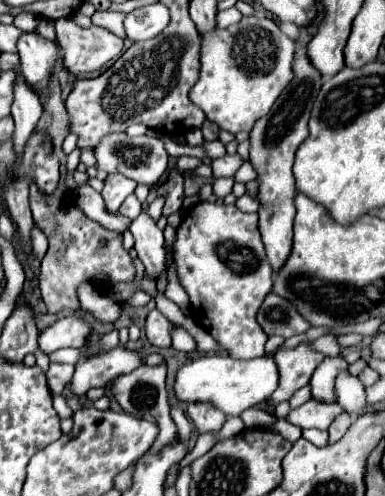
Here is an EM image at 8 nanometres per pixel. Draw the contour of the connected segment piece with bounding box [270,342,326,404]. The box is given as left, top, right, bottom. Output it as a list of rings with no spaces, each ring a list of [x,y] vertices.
[[[300,342],[296,348],[278,350],[274,360],[280,372],[280,388],[276,388],[276,392],[270,396],[270,402],[278,404],[288,400],[298,388],[306,386],[324,358],[326,354],[314,350],[310,342]]]

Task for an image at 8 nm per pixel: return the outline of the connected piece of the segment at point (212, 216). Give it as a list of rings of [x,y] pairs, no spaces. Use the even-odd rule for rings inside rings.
[[[198,202],[186,210],[182,224],[176,228],[174,260],[182,286],[190,296],[190,316],[222,346],[230,356],[252,358],[264,354],[268,336],[260,328],[256,314],[264,296],[272,290],[272,266],[268,264],[264,244],[258,232],[258,214],[244,214],[236,206],[218,202]]]

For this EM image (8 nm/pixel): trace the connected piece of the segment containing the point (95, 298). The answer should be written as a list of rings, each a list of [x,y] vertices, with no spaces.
[[[82,286],[78,288],[78,296],[80,296],[80,304],[82,308],[86,308],[90,314],[94,314],[94,318],[98,322],[108,322],[114,324],[120,318],[120,304],[106,292],[96,290],[92,286]]]

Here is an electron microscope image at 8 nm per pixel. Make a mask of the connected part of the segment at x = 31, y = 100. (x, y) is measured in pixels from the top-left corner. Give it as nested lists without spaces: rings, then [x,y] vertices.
[[[18,76],[14,84],[14,102],[12,102],[12,118],[16,122],[14,148],[18,154],[24,150],[24,144],[32,134],[32,130],[36,128],[40,116],[42,116],[42,104],[38,96],[30,90],[24,76]]]

